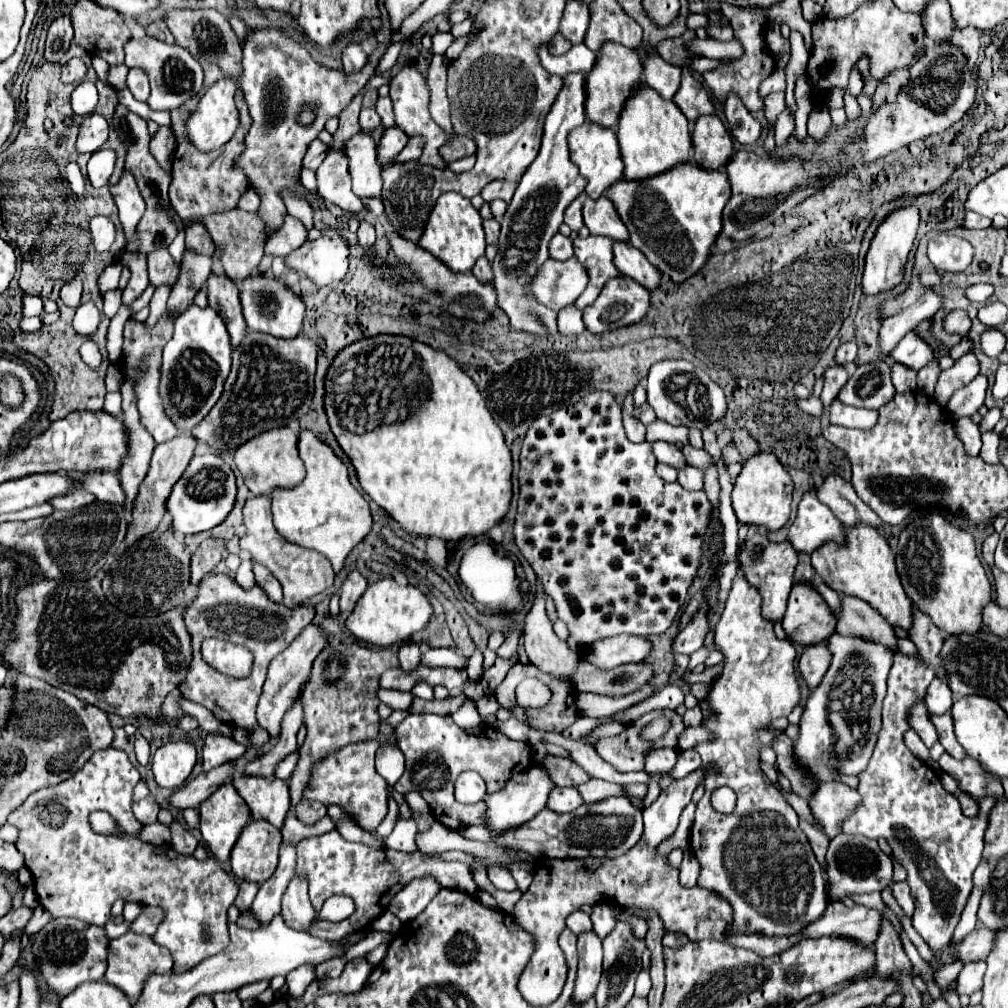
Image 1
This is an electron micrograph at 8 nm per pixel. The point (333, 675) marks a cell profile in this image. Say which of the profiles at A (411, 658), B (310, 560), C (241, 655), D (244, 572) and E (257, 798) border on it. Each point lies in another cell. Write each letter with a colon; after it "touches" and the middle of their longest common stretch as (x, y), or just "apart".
A: touches (397, 655)
B: apart
C: apart
D: apart
E: touches (289, 794)

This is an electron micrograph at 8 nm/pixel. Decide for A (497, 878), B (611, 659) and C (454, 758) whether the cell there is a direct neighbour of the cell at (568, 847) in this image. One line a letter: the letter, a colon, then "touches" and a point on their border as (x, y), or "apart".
A: apart
B: apart
C: touches (472, 825)

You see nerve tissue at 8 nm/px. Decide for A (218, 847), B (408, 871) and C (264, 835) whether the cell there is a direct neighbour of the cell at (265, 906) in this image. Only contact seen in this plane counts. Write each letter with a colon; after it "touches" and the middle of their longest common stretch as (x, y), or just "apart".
A: apart
B: touches (297, 858)
C: touches (277, 863)

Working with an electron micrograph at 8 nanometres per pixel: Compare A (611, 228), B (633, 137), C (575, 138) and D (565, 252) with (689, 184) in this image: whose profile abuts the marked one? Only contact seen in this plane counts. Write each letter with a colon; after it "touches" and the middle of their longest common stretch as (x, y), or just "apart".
A: touches (619, 216)
B: touches (659, 173)
C: touches (611, 185)
D: apart

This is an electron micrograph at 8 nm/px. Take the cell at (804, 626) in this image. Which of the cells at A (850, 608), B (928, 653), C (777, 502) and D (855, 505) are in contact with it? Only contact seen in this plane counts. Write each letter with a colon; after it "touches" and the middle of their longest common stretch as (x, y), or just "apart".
A: touches (836, 622)
B: apart
C: apart
D: apart

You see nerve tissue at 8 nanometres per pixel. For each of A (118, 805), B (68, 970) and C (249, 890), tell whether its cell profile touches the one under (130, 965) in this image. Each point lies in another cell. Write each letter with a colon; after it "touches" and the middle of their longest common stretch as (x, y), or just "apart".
A: touches (168, 949)
B: touches (106, 959)
C: apart

